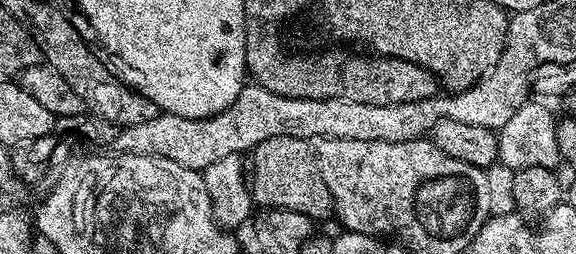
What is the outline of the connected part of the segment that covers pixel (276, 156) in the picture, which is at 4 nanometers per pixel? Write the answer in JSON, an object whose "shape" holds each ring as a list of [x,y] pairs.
{"shape":[[[276,136],[259,142],[259,146],[251,153],[251,193],[254,205],[262,209],[282,208],[308,216],[314,222],[325,220],[334,215],[333,195],[327,188],[326,175],[317,158],[314,145],[308,139],[299,136]]]}

